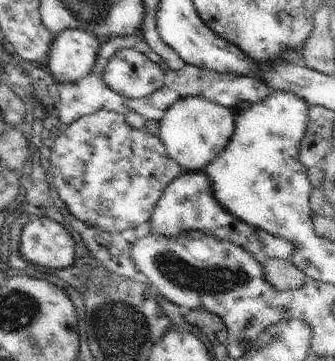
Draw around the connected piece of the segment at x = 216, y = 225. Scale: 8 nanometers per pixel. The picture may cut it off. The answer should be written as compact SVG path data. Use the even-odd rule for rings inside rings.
M203 171L186 172L175 177L159 198L149 222L153 235L177 237L177 235L183 235L189 231L201 231L201 233L211 235L211 237L216 237L221 241L235 243L241 249L245 249L247 253L251 253L260 264L273 258L289 260L291 253L293 253L293 243L289 243L281 237L273 237L273 235L269 235L262 229L254 228L252 225L247 225L241 219L231 215L225 207L221 207L219 201L213 197L209 177Z

